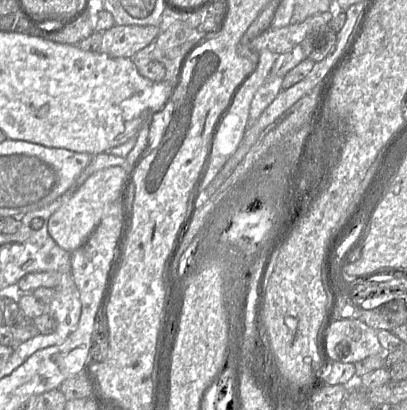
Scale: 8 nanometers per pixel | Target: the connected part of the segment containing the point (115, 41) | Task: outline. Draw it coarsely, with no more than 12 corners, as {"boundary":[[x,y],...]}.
{"boundary":[[114,25],[100,53],[132,58],[160,34],[158,26]]}

